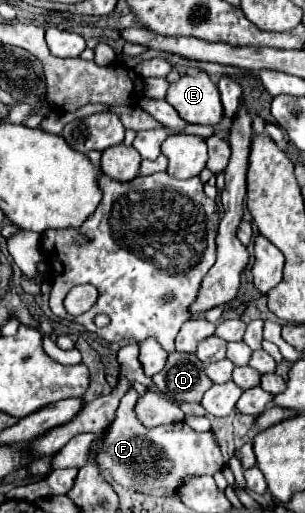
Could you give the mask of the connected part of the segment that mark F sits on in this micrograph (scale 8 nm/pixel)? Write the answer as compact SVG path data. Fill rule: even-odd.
M130 389L118 409L114 421L108 425L104 435L96 433L80 433L74 439L70 439L64 449L60 449L54 455L52 467L54 469L68 469L76 467L82 469L88 461L96 463L100 469L106 469L116 483L130 491L138 491L144 495L156 495L156 497L176 497L178 487L186 483L186 477L200 477L200 475L214 475L222 471L224 457L220 453L220 447L214 441L214 435L208 433L196 433L186 423L170 423L170 425L158 425L158 427L146 427L136 417L136 401L138 395L134 389ZM100 437L102 445L96 455L92 455L92 443Z

